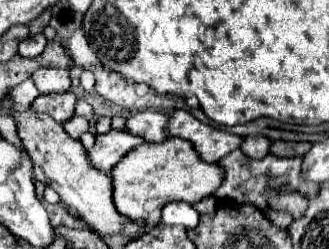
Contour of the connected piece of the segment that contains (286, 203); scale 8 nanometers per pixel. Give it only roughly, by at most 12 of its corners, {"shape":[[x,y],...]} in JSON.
{"shape":[[298,194],[272,198],[270,208],[286,210],[292,220],[306,212],[306,198]]}

